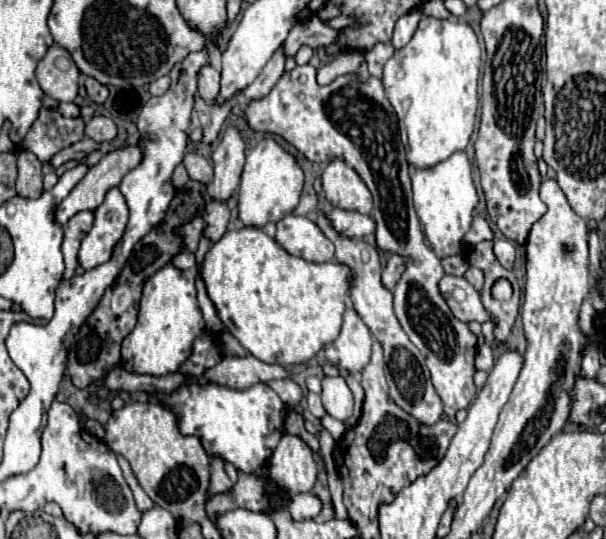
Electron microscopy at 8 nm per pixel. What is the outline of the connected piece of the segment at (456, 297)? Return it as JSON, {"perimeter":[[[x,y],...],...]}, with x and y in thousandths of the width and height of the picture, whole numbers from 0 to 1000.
{"perimeter":[[[734,508],[724,523],[724,538],[754,594],[761,594],[761,597],[784,594],[790,601],[810,594],[800,568],[794,564],[790,542],[767,516]]]}

